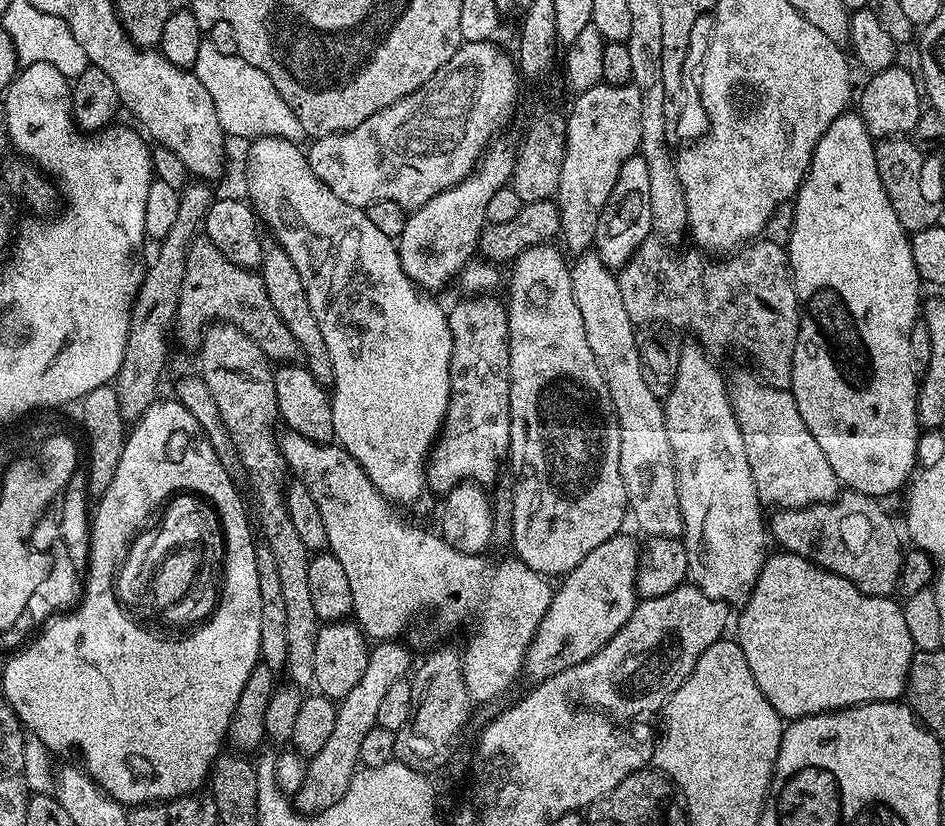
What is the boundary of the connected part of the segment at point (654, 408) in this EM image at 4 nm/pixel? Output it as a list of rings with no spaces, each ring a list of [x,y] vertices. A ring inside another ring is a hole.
[[[592,250],[579,253],[571,261],[570,267],[574,286],[574,302],[586,326],[586,342],[590,342],[590,351],[593,352],[602,370],[602,378],[606,378],[606,390],[610,390],[610,398],[614,402],[614,414],[618,418],[618,438],[622,438],[622,454],[620,455],[622,482],[626,482],[628,511],[631,519],[636,519],[636,524],[645,532],[645,537],[683,537],[684,527],[678,502],[678,478],[674,466],[674,450],[670,450],[670,438],[666,435],[664,406],[657,390],[646,386],[642,362],[639,360],[638,349],[635,345],[637,329],[632,323],[630,314],[626,314],[626,305],[622,302],[622,290],[618,290],[616,281],[617,273],[604,265],[602,258],[598,258]]]

